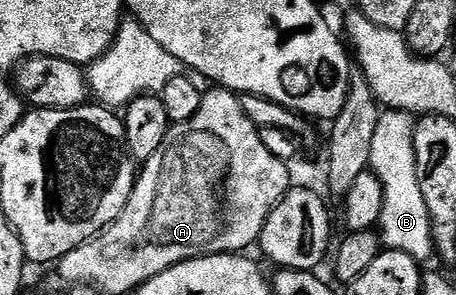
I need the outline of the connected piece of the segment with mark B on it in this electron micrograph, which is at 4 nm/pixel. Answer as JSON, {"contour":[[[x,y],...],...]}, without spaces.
{"contour":[[[384,108],[379,114],[377,131],[373,135],[370,172],[381,179],[383,206],[377,232],[382,244],[388,249],[405,251],[415,261],[426,263],[431,253],[436,252],[435,240],[431,234],[429,207],[421,195],[421,183],[417,183],[417,155],[413,135],[416,118],[403,110]]]}

